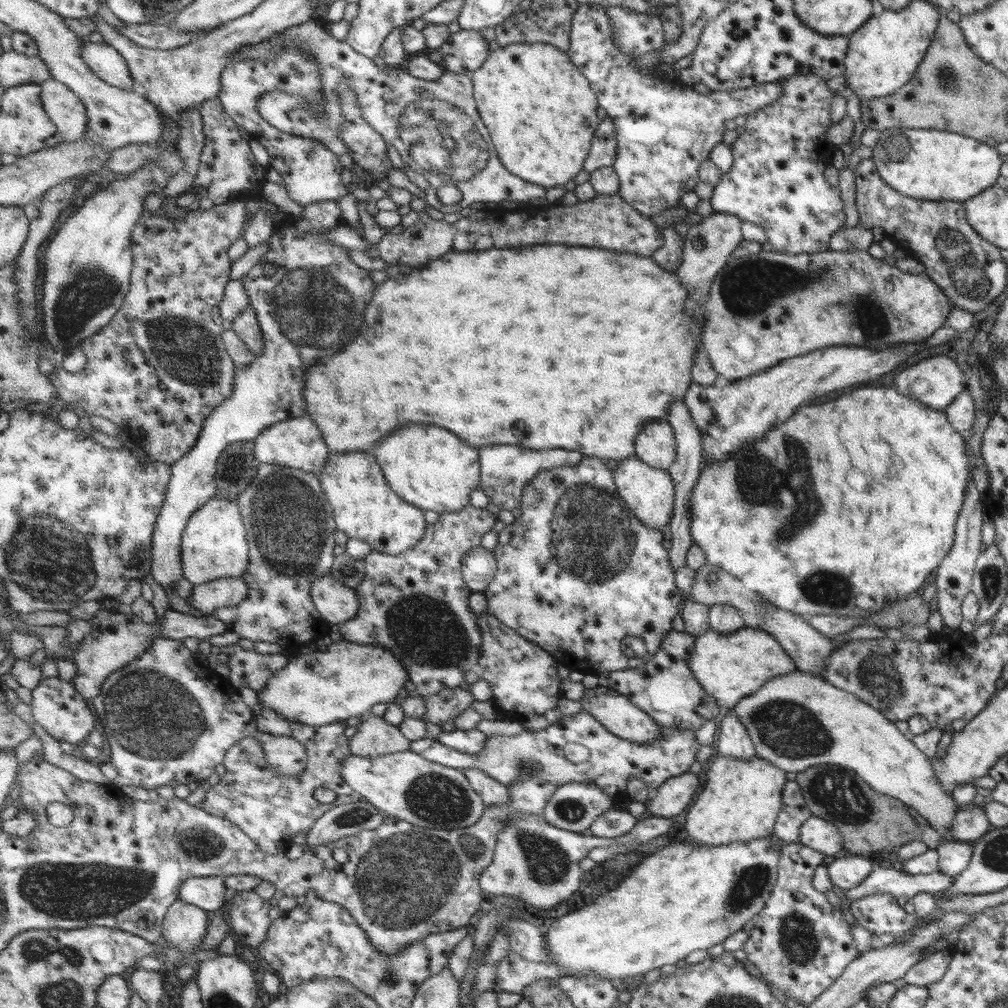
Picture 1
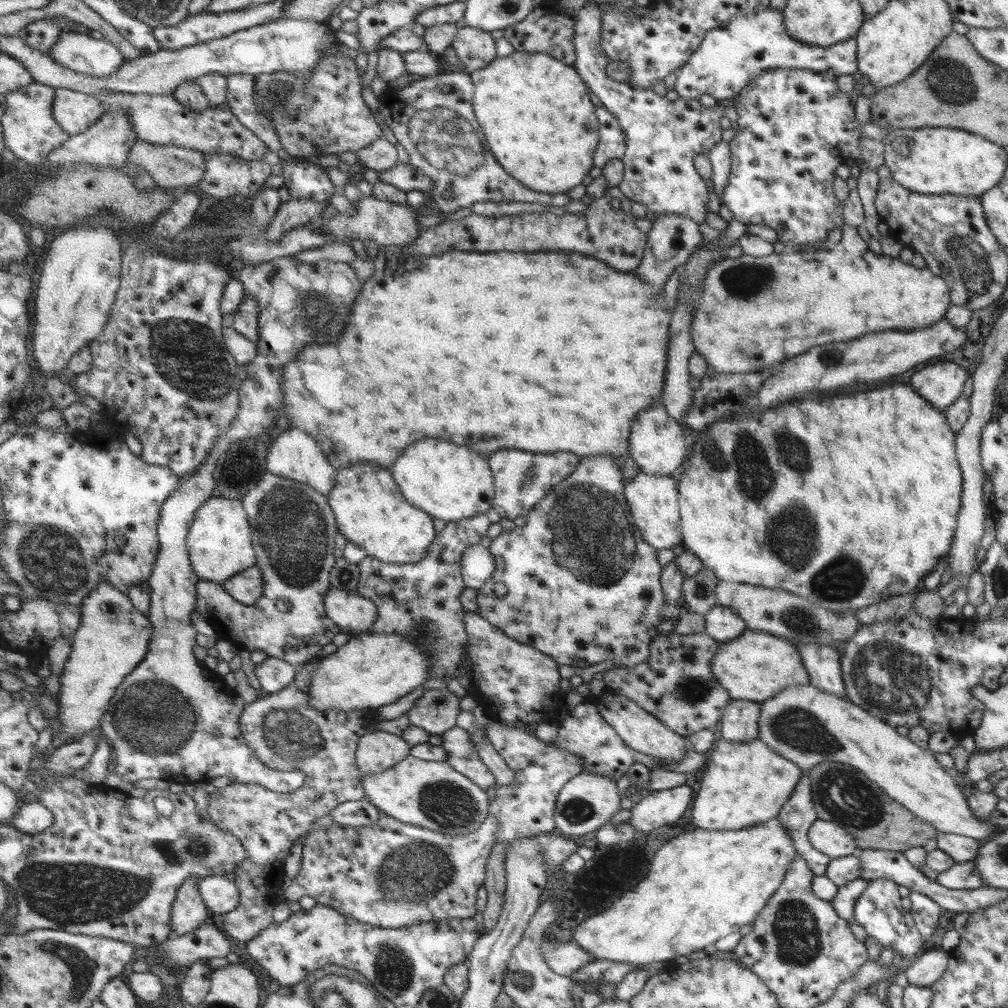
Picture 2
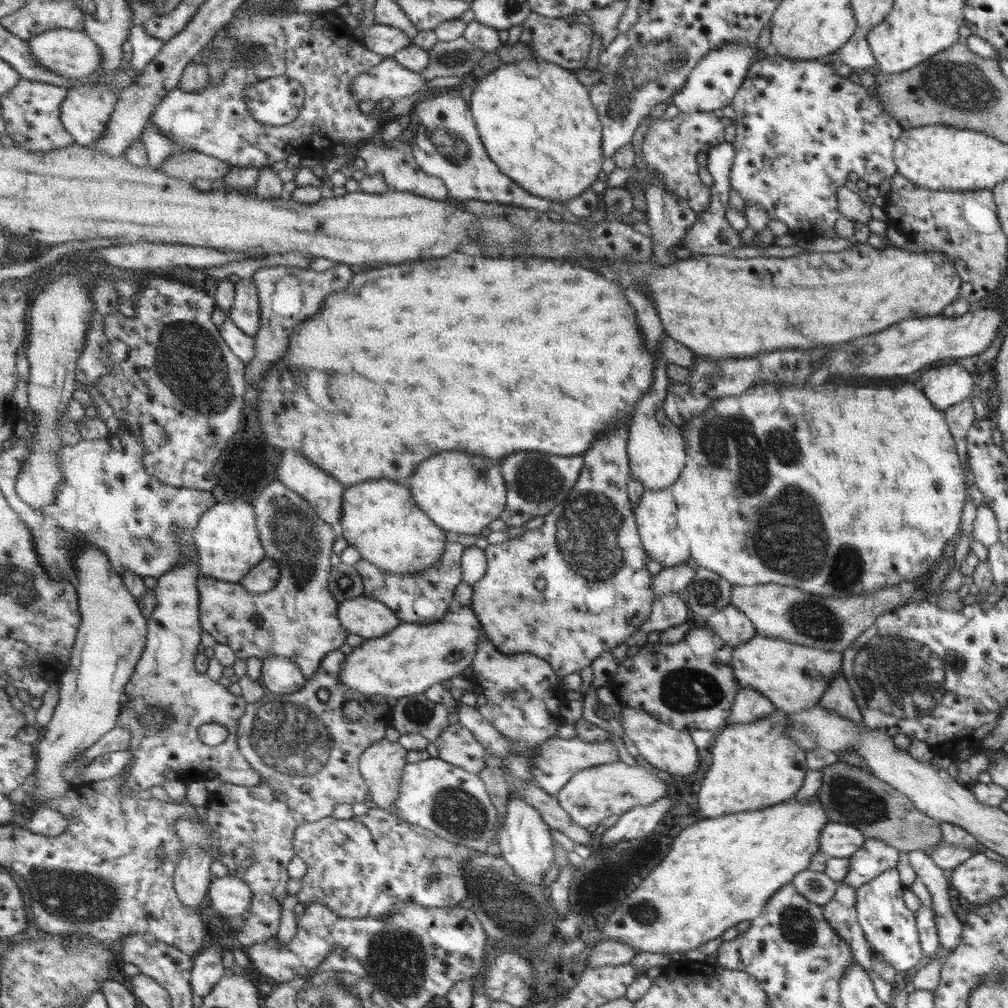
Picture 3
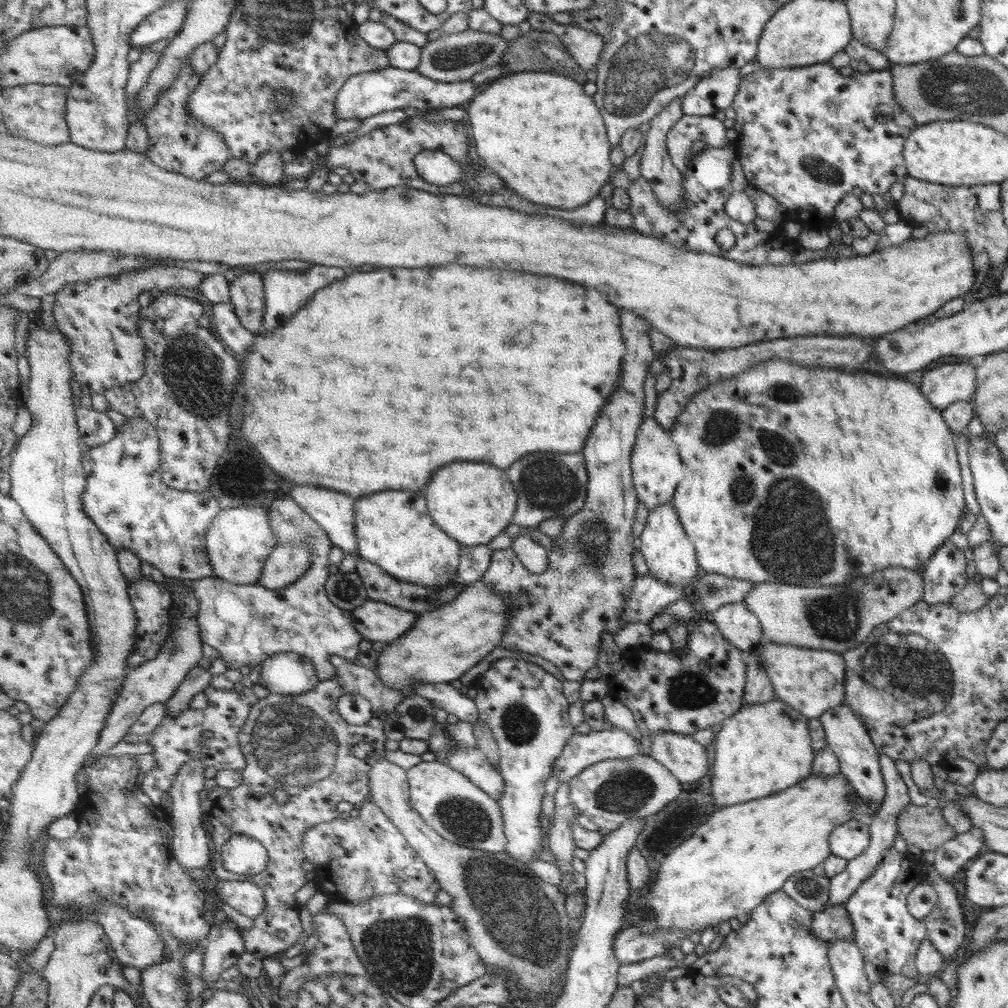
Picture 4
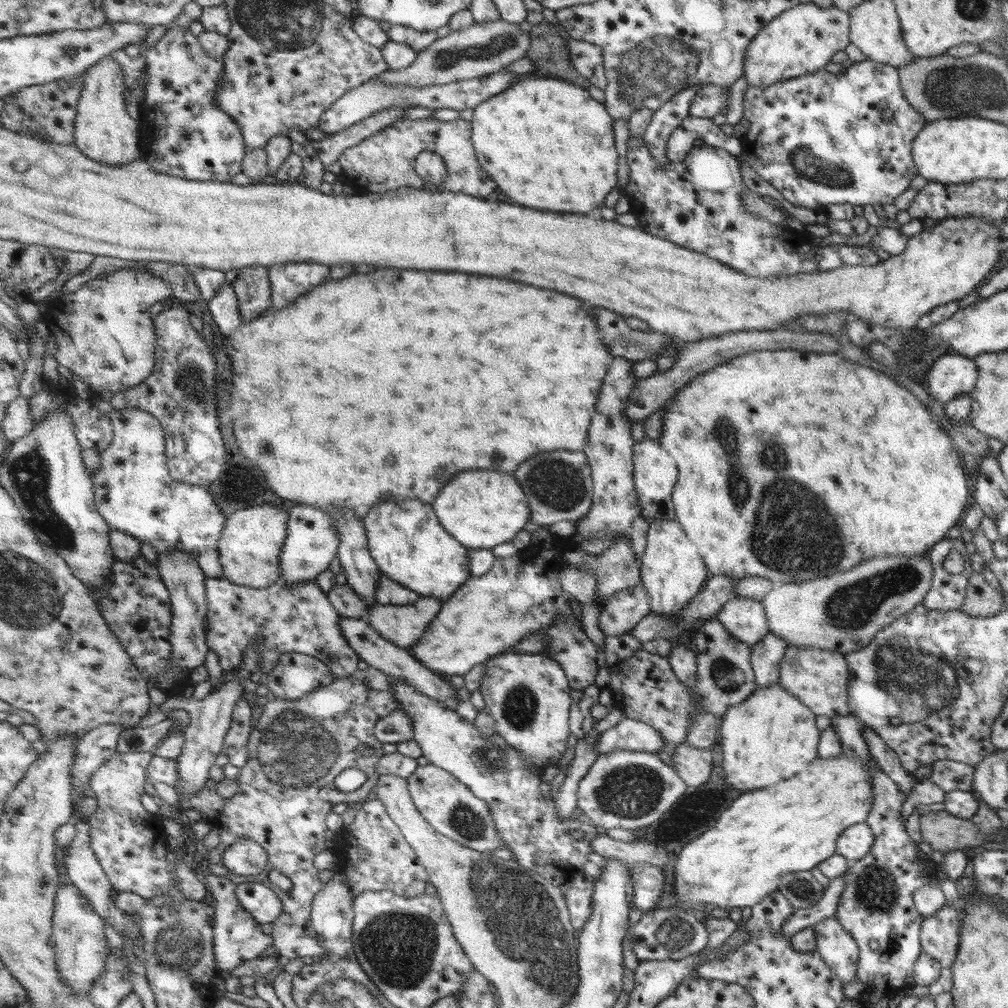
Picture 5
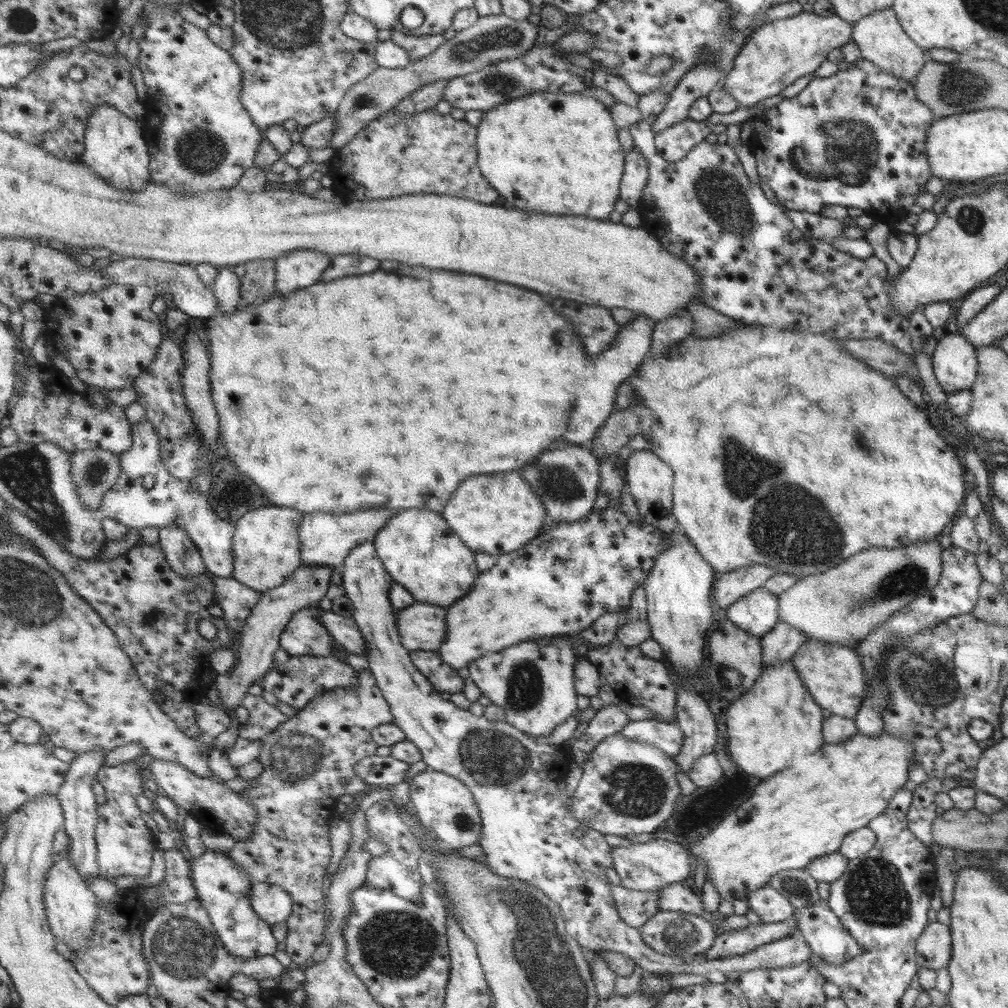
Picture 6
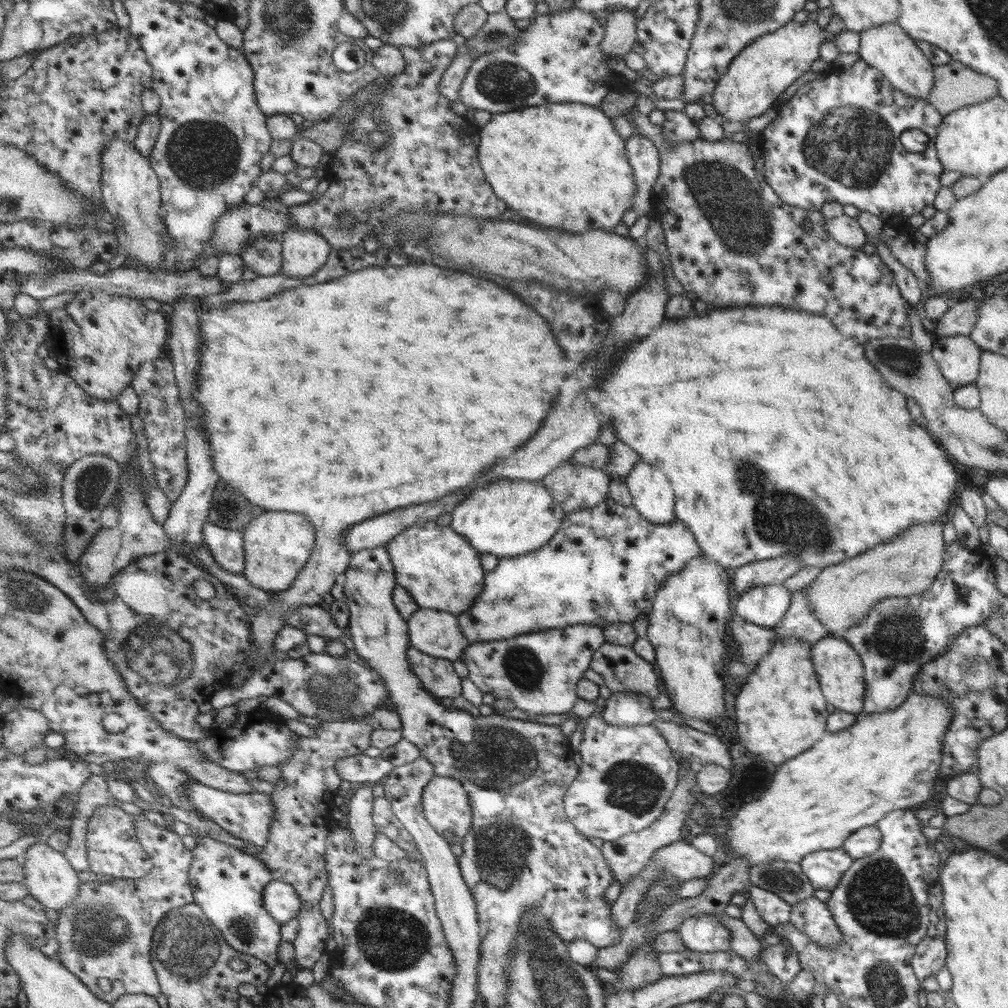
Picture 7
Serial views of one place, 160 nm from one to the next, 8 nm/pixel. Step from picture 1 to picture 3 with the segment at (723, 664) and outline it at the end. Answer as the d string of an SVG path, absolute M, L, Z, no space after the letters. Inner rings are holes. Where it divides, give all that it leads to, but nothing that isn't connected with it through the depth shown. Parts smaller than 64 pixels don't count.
M755 634L746 642L733 647L730 667L739 689L749 687L760 692L781 712L799 712L815 706L823 696L836 672L840 672L841 658L841 652L824 651ZM809 670L817 672L817 679L809 675Z

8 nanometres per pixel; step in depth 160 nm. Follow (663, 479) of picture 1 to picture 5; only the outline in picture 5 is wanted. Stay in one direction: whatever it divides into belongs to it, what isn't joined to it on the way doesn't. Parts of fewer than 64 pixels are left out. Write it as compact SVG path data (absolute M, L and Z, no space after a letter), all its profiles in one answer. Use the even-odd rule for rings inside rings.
M677 520L671 521L650 521L648 532L648 545L641 560L642 584L647 589L650 596L650 606L652 612L662 614L667 618L678 618L680 612L686 608L686 604L691 602L698 594L699 586L703 584L707 570L702 557L695 552L696 544L687 536L683 526Z

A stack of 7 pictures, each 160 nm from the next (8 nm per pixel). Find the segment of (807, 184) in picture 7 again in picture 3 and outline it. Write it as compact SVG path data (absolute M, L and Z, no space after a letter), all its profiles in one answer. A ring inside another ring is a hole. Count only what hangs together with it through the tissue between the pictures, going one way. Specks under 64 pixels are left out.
M766 55L763 59L753 61L750 64L750 68L730 102L730 106L735 113L735 119L731 121L735 122L735 137L733 142L730 142L734 148L734 159L729 173L730 188L739 194L744 204L755 203L762 206L770 220L780 220L788 228L788 232L807 232L809 234L809 231L813 231L813 234L823 236L823 232L833 229L835 221L841 216L835 202L834 192L837 188L844 186L845 181L848 180L847 174L849 172L855 172L859 180L876 188L879 188L882 182L888 181L896 173L896 166L892 160L892 150L895 139L901 134L902 128L879 104L876 88L875 91L869 92L860 83L853 83L847 77L839 76L831 65L797 58L784 58L779 55Z

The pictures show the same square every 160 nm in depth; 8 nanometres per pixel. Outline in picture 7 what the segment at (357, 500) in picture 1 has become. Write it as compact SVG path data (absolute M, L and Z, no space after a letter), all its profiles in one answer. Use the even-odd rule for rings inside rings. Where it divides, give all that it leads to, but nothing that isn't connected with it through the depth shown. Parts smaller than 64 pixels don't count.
M435 521L411 526L387 544L387 548L394 562L398 584L414 596L420 607L452 612L459 617L474 606L474 602L486 587L486 569L481 566L482 556L479 549L455 532L452 526L439 526Z

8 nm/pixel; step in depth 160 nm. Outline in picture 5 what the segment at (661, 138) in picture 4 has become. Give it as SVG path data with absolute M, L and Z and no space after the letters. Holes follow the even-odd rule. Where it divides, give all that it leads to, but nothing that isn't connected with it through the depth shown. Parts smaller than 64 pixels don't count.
M700 87L684 88L679 94L668 100L658 111L654 112L653 120L644 134L644 141L652 155L666 165L672 160L667 156L668 140L674 130L689 116L694 96Z

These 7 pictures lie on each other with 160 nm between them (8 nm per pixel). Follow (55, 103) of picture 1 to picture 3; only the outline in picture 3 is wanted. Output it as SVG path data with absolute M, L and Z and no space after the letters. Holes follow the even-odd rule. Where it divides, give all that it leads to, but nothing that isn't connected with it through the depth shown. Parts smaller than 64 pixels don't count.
M87 83L68 89L65 102L62 104L62 121L65 128L73 135L77 145L91 147L106 135L116 107L118 106L118 92L105 83Z

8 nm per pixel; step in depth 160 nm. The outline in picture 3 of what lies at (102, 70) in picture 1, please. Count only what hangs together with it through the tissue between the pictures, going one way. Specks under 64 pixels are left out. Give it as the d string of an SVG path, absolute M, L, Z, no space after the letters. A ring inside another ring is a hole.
M54 28L33 36L28 42L31 45L31 53L42 66L51 72L58 72L65 78L92 78L102 66L102 50L85 31Z

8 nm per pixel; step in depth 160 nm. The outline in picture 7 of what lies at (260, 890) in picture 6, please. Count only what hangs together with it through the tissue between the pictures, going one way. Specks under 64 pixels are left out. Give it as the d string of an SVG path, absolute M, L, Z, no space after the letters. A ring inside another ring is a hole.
M273 880L263 891L263 906L279 924L283 925L299 916L302 900L291 884Z

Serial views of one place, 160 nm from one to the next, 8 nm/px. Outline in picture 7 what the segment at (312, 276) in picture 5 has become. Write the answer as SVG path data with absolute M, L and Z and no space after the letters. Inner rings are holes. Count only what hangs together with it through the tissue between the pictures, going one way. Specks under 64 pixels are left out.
M305 228L285 231L282 236L283 268L291 278L302 279L319 271L329 260L332 246L316 231Z

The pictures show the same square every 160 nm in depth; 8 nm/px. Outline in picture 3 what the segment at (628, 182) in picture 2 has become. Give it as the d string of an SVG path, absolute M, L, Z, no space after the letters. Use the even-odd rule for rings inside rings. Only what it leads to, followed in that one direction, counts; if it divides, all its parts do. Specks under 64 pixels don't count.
M680 111L670 120L657 117L649 124L641 144L642 156L647 162L646 169L641 171L633 168L629 179L634 179L635 186L640 186L645 192L649 175L657 175L670 191L678 194L683 201L687 201L696 214L703 212L710 203L711 194L709 188L703 186L697 178L695 154L706 153L711 147L723 141L723 124L707 112Z

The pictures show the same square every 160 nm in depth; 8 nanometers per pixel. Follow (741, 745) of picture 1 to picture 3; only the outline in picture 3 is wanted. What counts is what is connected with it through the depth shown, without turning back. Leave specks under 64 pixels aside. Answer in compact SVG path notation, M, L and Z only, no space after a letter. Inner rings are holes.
M743 687L734 696L728 723L745 724L755 719L762 719L773 709L774 706L767 697L752 688Z

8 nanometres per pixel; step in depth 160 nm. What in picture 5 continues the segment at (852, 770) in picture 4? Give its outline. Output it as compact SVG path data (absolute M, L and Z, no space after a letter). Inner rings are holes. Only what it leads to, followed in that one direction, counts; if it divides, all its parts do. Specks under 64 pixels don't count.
M853 714L845 716L834 716L830 719L830 726L833 727L838 736L841 750L846 755L861 761L870 772L871 790L874 792L870 811L867 813L864 823L873 833L873 842L869 852L861 860L847 861L845 874L845 890L841 892L841 900L837 902L834 917L838 924L851 936L858 946L858 959L856 960L856 975L854 980L861 982L865 989L857 997L857 1000L864 1001L873 997L892 997L894 993L910 984L913 963L920 953L920 925L922 916L913 908L911 894L915 889L929 883L936 875L936 864L928 861L927 857L911 841L904 827L904 820L901 819L901 804L906 796L899 790L899 787L876 766L870 758L867 745L862 735L862 724Z

